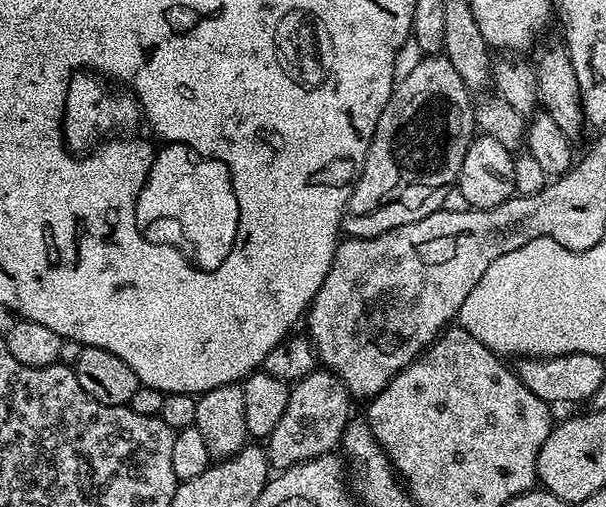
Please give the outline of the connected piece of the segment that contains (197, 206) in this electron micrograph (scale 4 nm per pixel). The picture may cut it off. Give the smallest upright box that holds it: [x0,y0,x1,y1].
[140,144,238,270]

